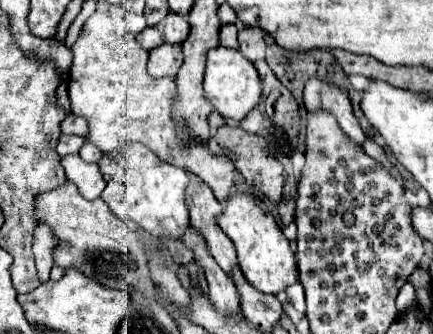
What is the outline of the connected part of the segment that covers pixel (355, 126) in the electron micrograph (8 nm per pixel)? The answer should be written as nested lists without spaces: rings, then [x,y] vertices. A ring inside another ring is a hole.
[[[313,80],[313,82],[305,84],[303,102],[305,102],[307,110],[311,110],[311,112],[325,110],[327,114],[333,114],[337,118],[341,130],[349,136],[349,140],[357,146],[363,146],[365,134],[361,130],[359,122],[355,120],[353,110],[351,110],[351,102],[343,90],[327,84],[327,82]]]

